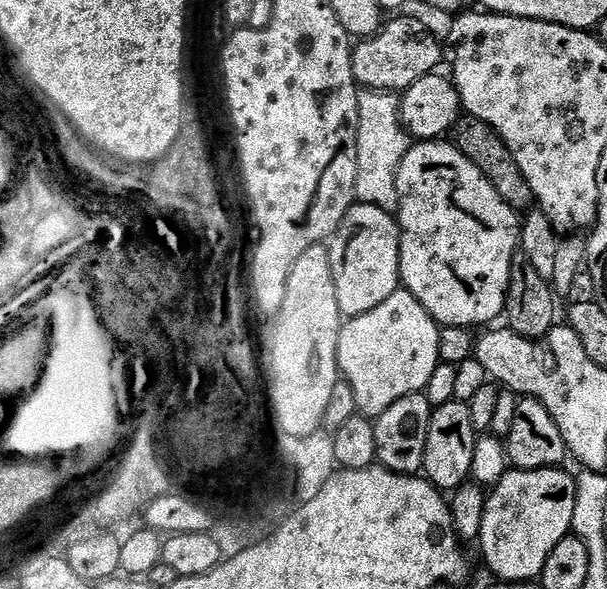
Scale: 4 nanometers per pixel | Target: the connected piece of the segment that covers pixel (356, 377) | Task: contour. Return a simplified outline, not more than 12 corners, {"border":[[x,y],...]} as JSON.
{"border":[[400,287],[343,324],[338,368],[363,417],[425,390],[440,326]]}

